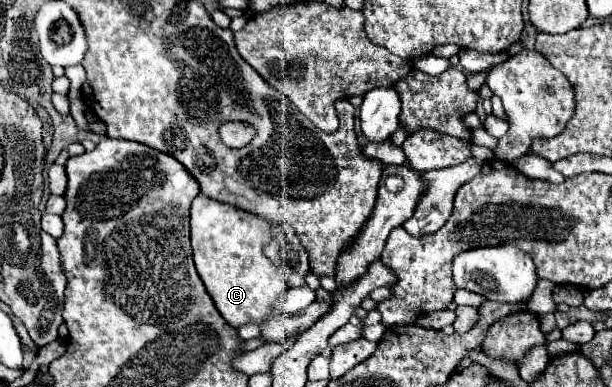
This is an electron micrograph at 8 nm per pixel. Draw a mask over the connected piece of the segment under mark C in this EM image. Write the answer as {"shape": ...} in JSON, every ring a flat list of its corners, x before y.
{"shape":[[197,195,191,205,191,247,197,273,207,287,215,307,231,327,261,321,283,297,285,283,265,257,265,243,271,239,271,225,251,213,227,203]]}

